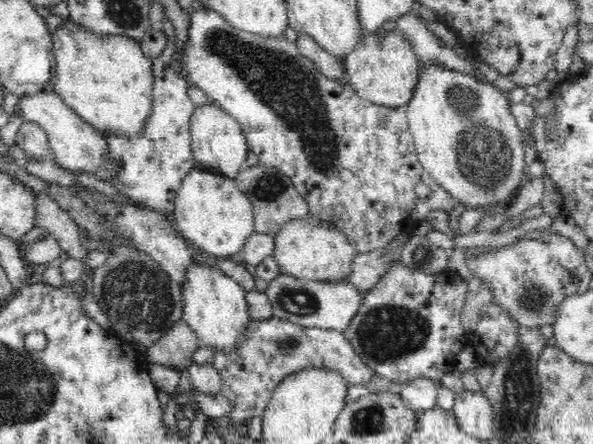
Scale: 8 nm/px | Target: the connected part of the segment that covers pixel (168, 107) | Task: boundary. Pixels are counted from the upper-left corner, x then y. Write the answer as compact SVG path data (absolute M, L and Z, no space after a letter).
M168 18L162 21L162 31L168 36L168 48L160 58L152 59L154 65L154 111L146 122L142 136L138 138L120 138L101 133L108 141L110 153L114 159L122 161L122 170L116 182L111 184L116 190L130 198L135 204L160 211L162 214L172 212L174 197L182 186L188 172L196 165L193 157L190 124L198 106L188 97L187 82L171 66L170 59L176 50L176 33Z

